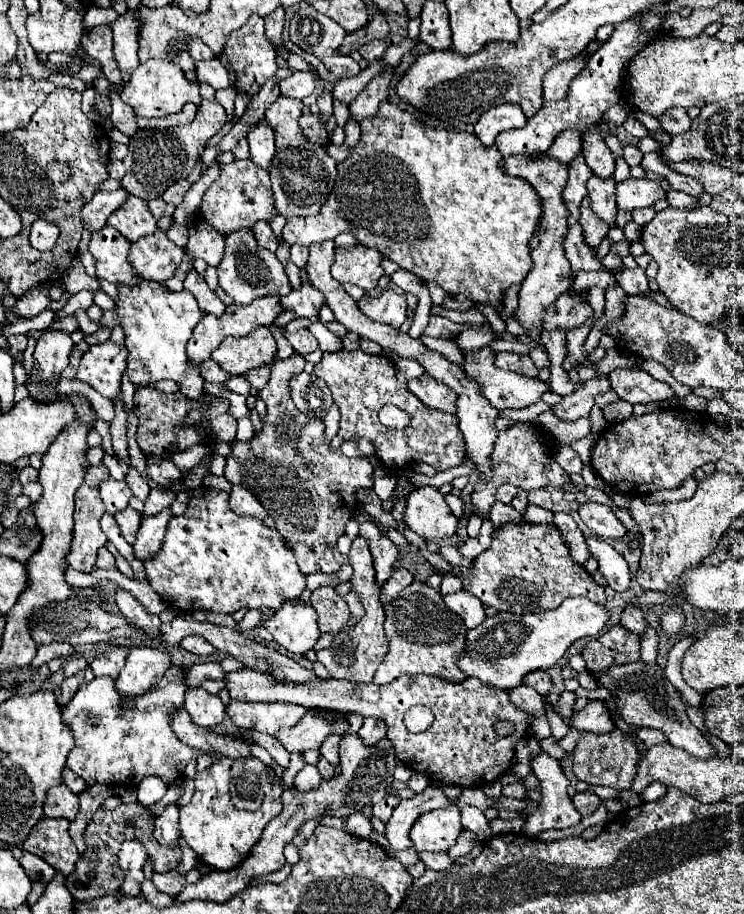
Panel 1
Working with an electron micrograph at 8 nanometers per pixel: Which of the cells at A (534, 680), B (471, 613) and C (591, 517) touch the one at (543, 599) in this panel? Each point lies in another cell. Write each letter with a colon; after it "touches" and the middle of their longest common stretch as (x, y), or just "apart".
A: apart
B: touches (474, 595)
C: apart

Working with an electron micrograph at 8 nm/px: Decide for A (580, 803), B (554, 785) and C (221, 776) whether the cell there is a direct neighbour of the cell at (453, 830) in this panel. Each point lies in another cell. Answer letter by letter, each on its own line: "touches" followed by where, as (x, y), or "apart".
A: apart
B: apart
C: apart

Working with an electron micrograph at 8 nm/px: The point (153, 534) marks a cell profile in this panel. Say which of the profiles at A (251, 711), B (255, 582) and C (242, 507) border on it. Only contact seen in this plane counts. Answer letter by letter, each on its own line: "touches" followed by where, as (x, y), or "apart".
A: apart
B: touches (162, 539)
C: apart

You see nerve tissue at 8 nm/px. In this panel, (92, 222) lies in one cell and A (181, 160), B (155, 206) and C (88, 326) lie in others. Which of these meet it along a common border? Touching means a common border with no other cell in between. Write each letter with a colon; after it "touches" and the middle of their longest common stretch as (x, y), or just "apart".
A: touches (126, 189)
B: apart
C: apart

